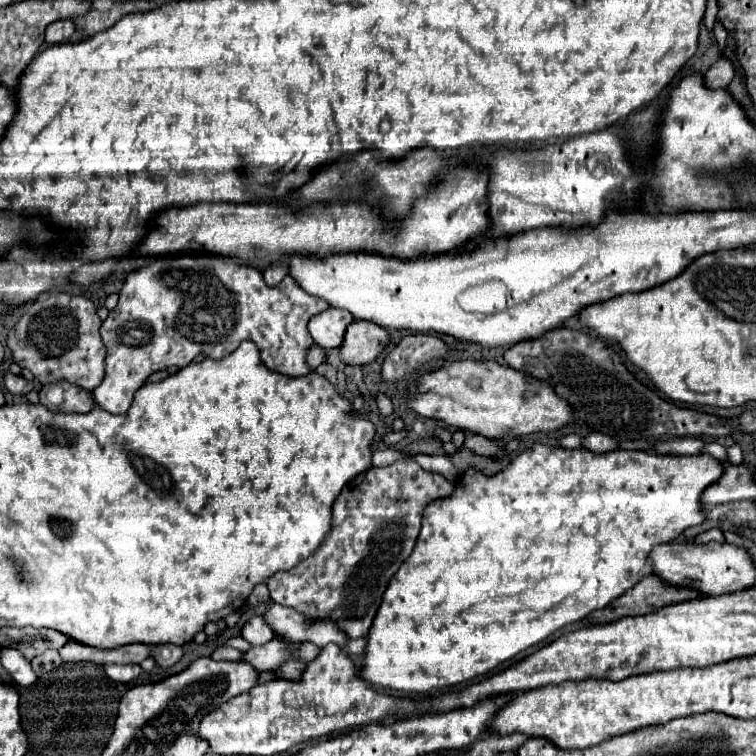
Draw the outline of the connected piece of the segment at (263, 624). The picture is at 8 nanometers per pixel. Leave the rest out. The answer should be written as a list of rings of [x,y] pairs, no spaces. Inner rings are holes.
[[[257,615],[253,617],[245,627],[243,627],[243,633],[241,633],[251,645],[265,645],[267,641],[271,641],[275,637],[273,629],[269,629],[269,623],[265,621],[263,615]]]

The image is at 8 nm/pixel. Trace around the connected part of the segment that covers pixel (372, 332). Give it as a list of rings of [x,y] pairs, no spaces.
[[[353,321],[347,327],[345,341],[341,345],[341,359],[349,365],[373,363],[379,353],[389,345],[391,335],[387,329],[373,325],[371,321]]]

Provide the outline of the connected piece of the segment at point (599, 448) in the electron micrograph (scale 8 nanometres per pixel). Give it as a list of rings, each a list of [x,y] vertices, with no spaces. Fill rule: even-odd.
[[[589,433],[587,437],[583,437],[583,449],[589,449],[591,453],[607,453],[617,449],[617,441],[613,437],[601,435],[601,433]]]

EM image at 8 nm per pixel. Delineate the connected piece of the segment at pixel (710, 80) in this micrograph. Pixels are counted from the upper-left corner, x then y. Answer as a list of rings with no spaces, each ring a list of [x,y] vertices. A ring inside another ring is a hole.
[[[721,57],[707,73],[705,73],[705,85],[711,87],[711,89],[725,89],[731,79],[733,79],[735,71],[733,71],[733,65],[727,57]]]

